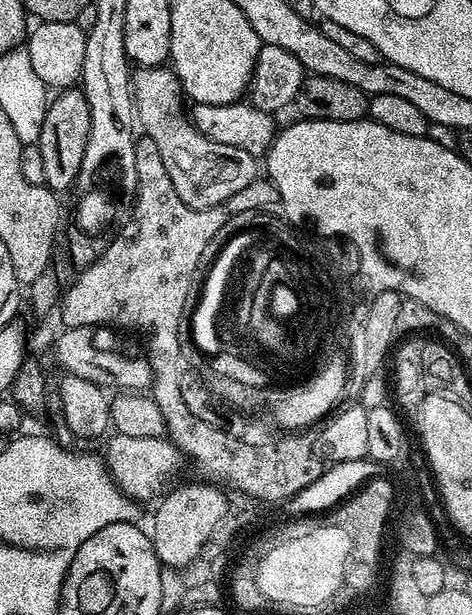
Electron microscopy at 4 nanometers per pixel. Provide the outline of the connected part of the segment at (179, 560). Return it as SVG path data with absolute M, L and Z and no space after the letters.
M188 482L177 490L171 490L155 503L150 529L152 547L161 567L187 568L203 555L203 546L226 514L230 498L208 482Z

